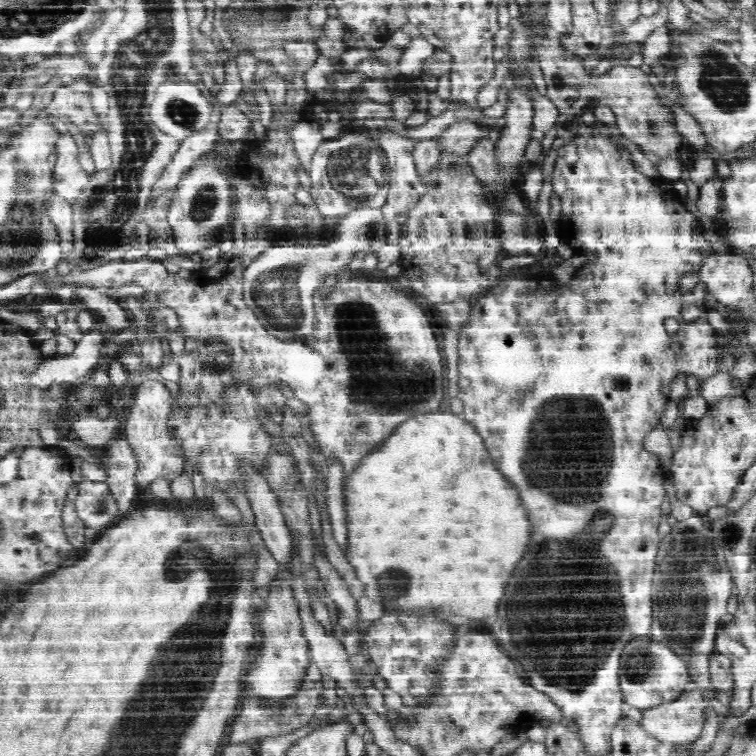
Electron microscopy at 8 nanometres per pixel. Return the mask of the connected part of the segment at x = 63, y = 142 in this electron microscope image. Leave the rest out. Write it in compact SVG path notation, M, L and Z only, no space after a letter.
M55 129L53 142L55 161L51 168L51 186L71 204L88 184L89 176L76 162L77 146L70 132Z

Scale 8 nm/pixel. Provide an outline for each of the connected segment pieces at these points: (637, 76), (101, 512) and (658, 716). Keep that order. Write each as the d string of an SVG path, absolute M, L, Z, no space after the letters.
M538 36L536 45L539 46L539 62L544 80L547 84L546 96L552 98L554 106L558 109L560 122L570 121L575 115L582 115L588 110L584 104L590 102L590 98L600 98L608 106L612 106L616 125L619 131L631 141L633 146L640 149L651 159L674 158L681 162L681 168L685 168L680 155L685 148L682 135L676 130L673 110L668 108L664 98L654 90L654 86L648 82L646 70L636 61L614 66L602 74L592 74L586 70L582 60L560 49L558 40L551 40L548 36Z
M84 478L77 486L74 506L84 527L99 533L110 529L120 519L106 481L92 482Z
M698 690L678 698L640 709L639 728L661 741L672 744L694 742L706 718L706 701Z

